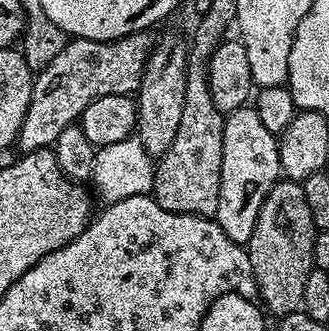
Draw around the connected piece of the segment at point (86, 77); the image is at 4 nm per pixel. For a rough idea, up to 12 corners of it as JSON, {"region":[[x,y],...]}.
{"region":[[151,30],[69,38],[33,78],[18,140],[51,148],[98,97],[139,92]]}

